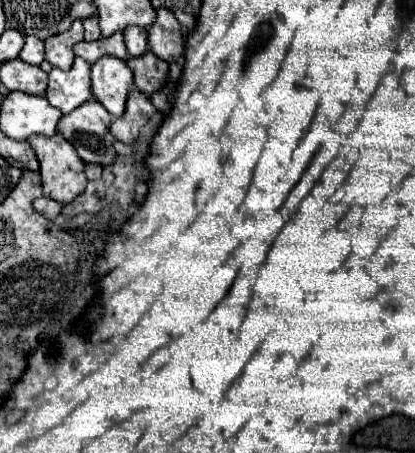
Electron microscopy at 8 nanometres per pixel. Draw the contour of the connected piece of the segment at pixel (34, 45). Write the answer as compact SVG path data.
M25 38L25 46L21 48L19 58L27 64L41 64L45 60L45 48L43 40L39 38Z

